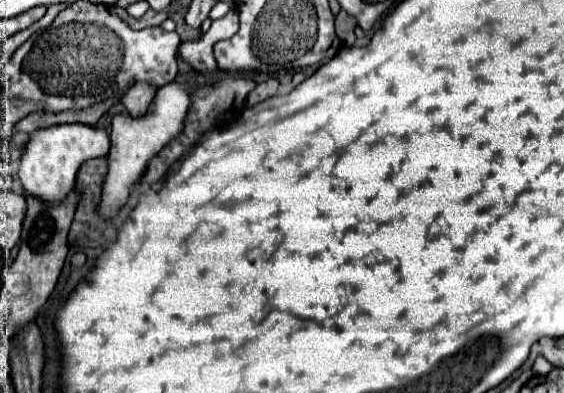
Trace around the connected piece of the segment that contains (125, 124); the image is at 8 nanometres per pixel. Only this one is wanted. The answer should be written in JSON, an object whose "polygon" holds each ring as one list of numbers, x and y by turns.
{"polygon":[[170,83,158,89,154,97,154,111,148,113,146,117,126,117,126,113,118,113,112,119,112,147,110,147,110,169,106,175,104,183,104,193,102,193,102,203,100,203,100,213,104,217,114,217,118,209,126,203,130,187,142,177,146,171,146,165,150,157,154,157,168,141,172,141,184,125,186,109,190,107,190,97,184,85,180,83]]}

